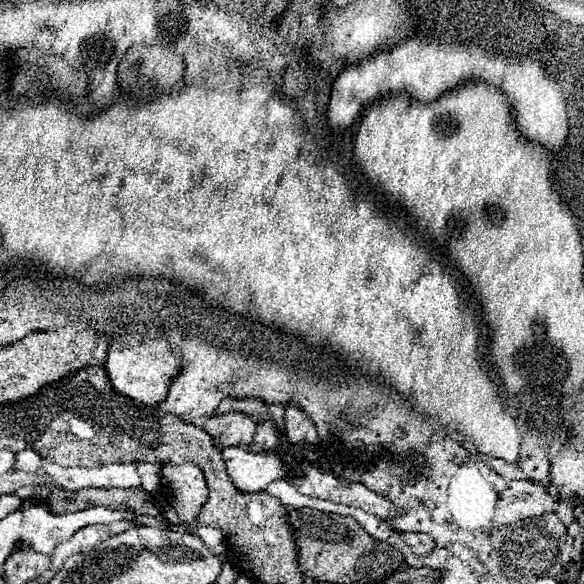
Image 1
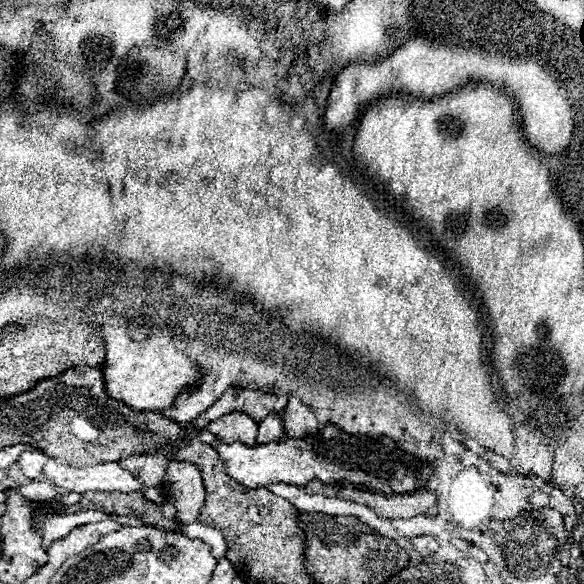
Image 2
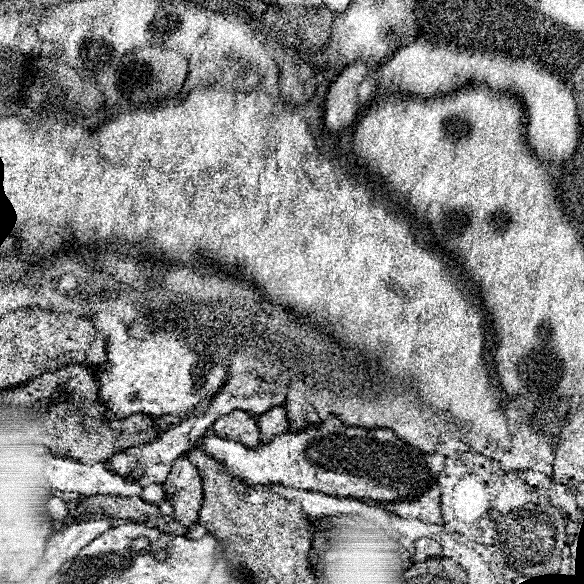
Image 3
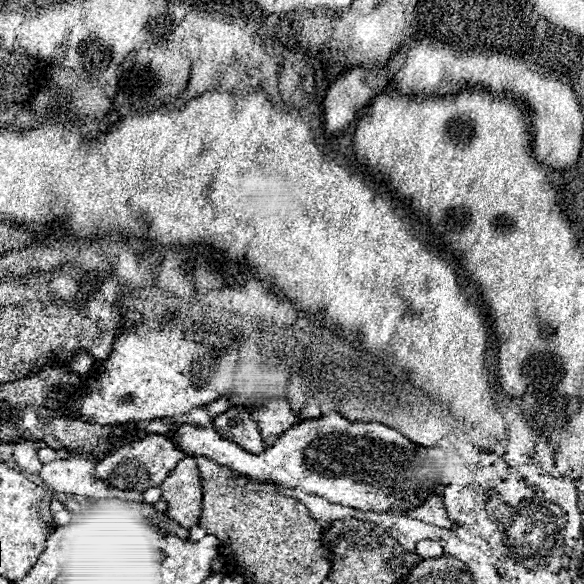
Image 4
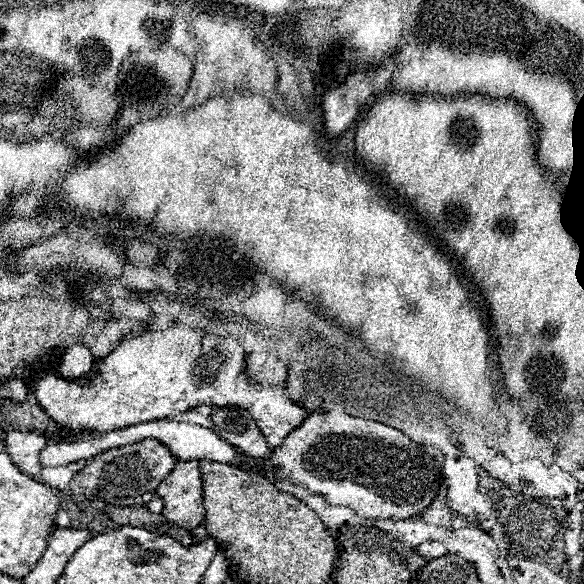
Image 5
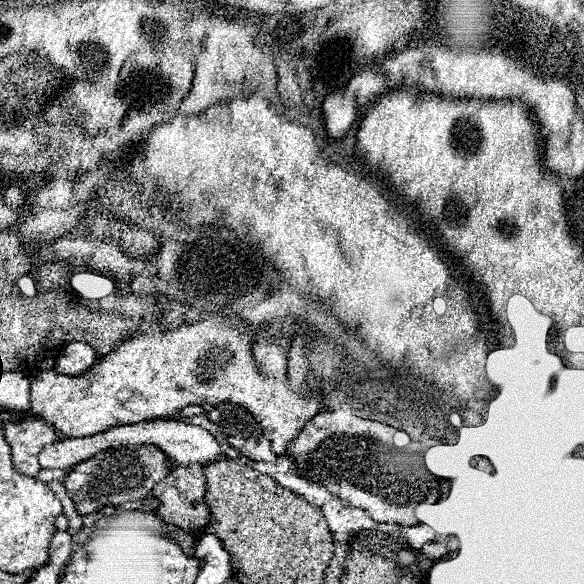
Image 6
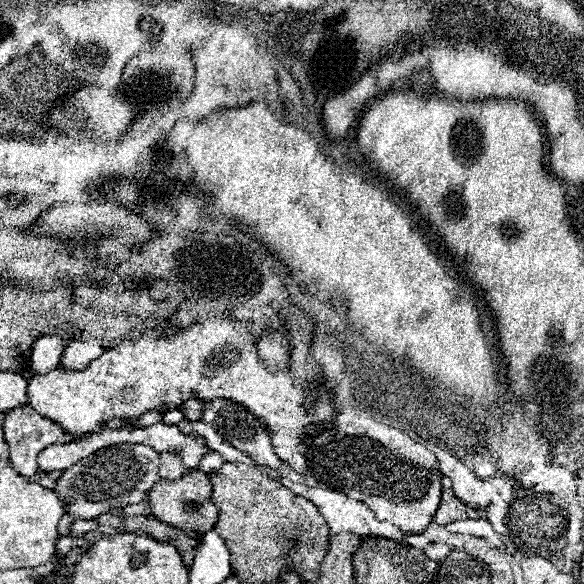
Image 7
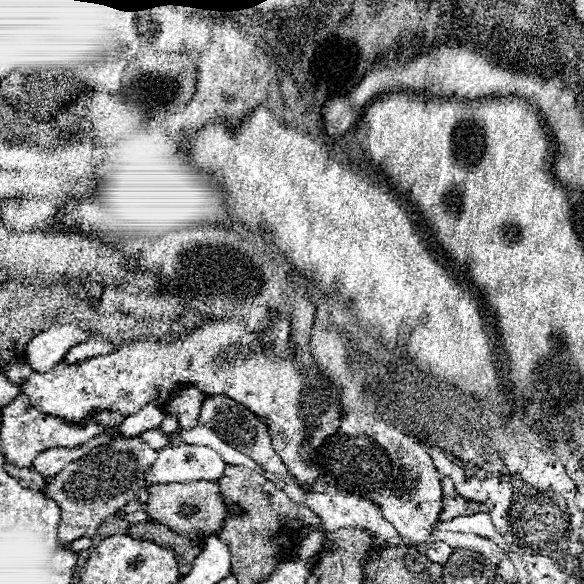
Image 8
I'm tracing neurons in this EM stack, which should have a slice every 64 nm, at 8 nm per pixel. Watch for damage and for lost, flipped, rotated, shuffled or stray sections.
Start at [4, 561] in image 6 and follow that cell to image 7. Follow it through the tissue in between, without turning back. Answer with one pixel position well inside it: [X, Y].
[22, 518]

